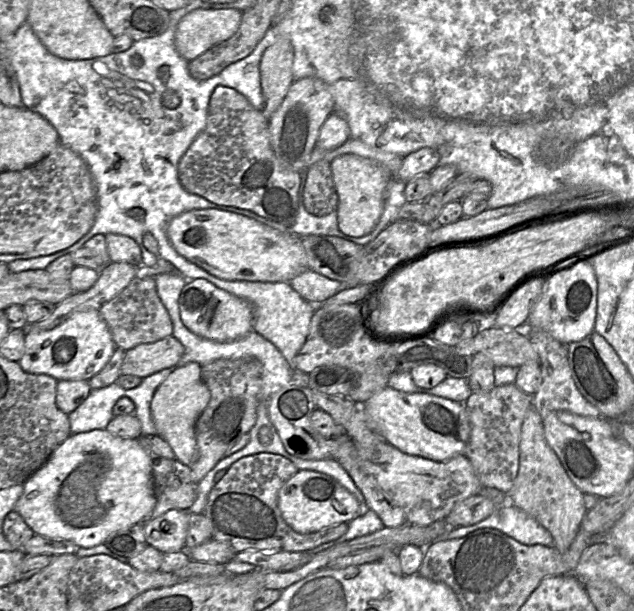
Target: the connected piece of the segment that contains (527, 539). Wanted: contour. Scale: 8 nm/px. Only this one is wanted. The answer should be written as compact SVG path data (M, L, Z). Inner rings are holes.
M507 501L486 519L455 528L438 540L465 537L478 529L495 529L525 545L555 546L551 533L532 516Z

